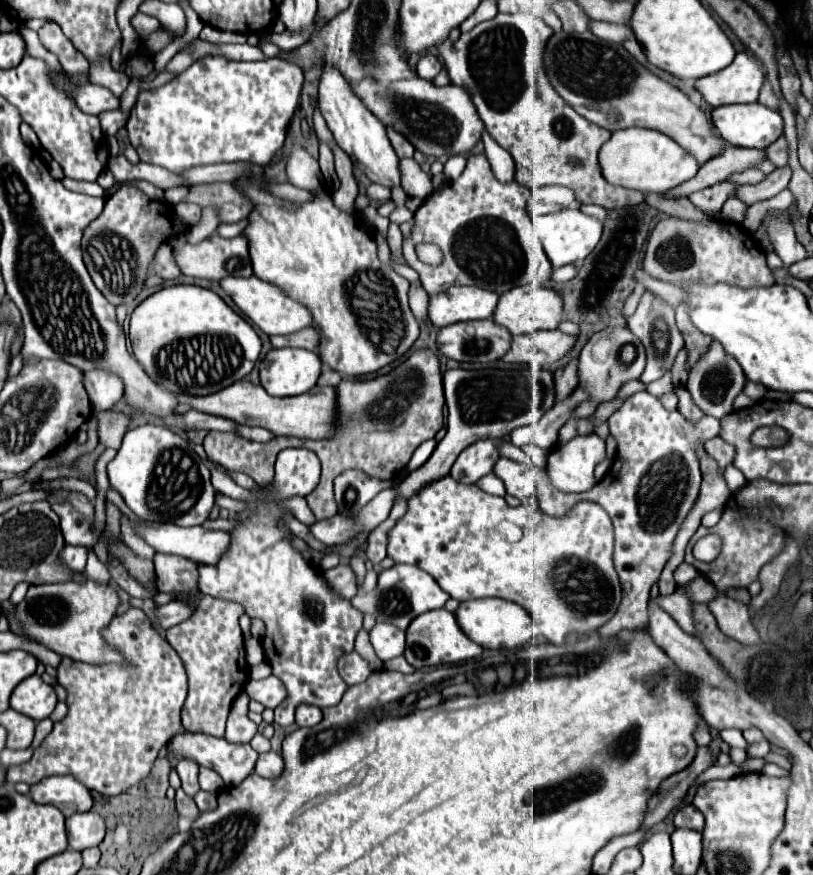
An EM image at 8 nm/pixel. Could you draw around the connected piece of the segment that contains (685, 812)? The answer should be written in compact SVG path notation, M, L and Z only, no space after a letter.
M682 806L674 814L674 826L676 828L688 828L688 830L702 832L702 828L704 828L704 816L702 816L702 812L698 808L686 808L686 806Z

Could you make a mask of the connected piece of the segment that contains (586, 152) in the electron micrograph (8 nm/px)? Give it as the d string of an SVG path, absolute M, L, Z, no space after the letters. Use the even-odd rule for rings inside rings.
M498 14L492 20L474 26L470 32L462 32L456 42L446 38L444 42L440 42L438 52L444 58L450 80L470 92L472 102L480 118L484 120L488 134L514 158L516 182L528 186L530 190L540 186L552 186L552 184L568 186L570 190L574 190L576 200L580 204L598 204L606 210L618 210L620 206L642 204L644 202L642 192L628 190L622 186L612 186L604 180L600 172L598 150L610 138L610 132L582 118L568 102L560 98L560 94L556 94L556 90L548 82L548 76L544 74L542 56L550 36L552 36L552 28L548 28L544 22L536 22L522 14ZM570 158L578 158L582 166L578 168L570 166L568 162Z

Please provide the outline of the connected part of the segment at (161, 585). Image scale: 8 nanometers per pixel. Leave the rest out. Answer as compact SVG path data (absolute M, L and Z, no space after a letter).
M156 554L156 584L160 592L178 592L180 600L190 600L196 604L196 598L188 598L186 594L198 588L198 570L196 562L188 558L176 558L174 554Z

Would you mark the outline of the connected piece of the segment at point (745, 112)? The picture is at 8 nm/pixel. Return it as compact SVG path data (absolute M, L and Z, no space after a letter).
M758 102L730 104L712 110L712 122L718 134L734 146L768 148L784 130L782 116Z

